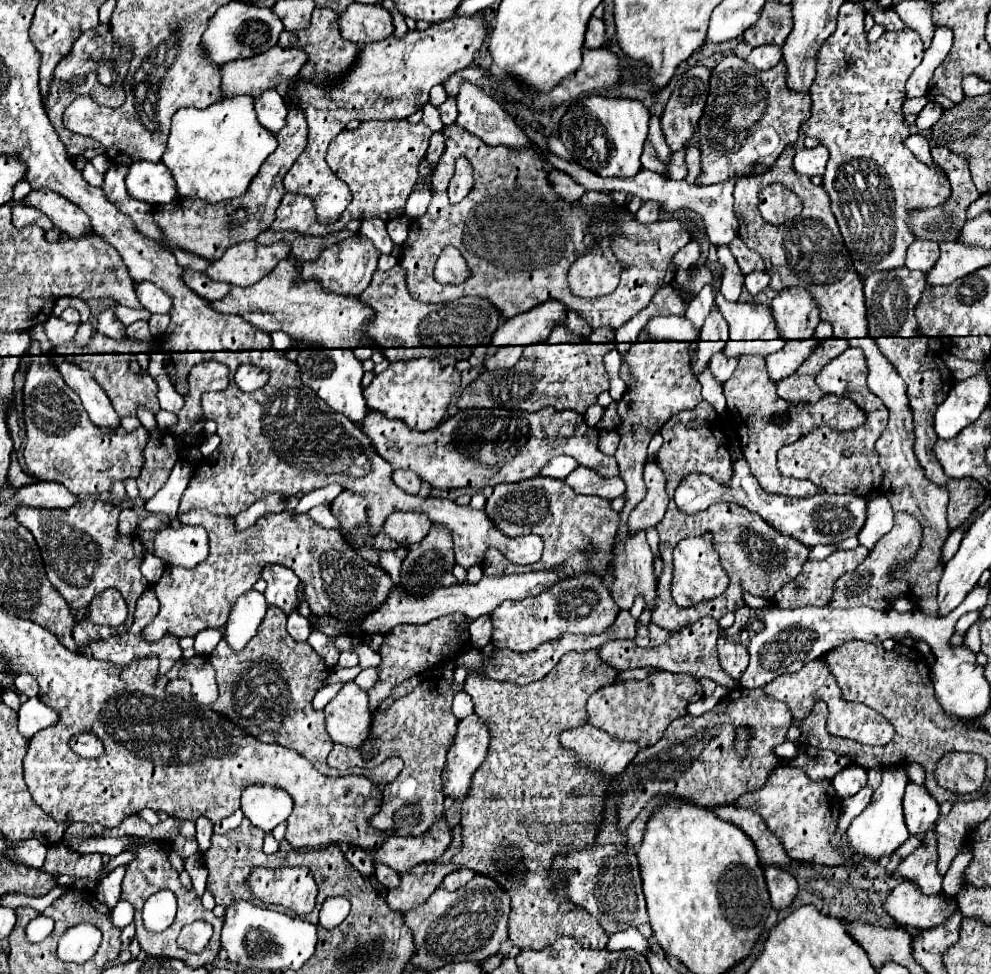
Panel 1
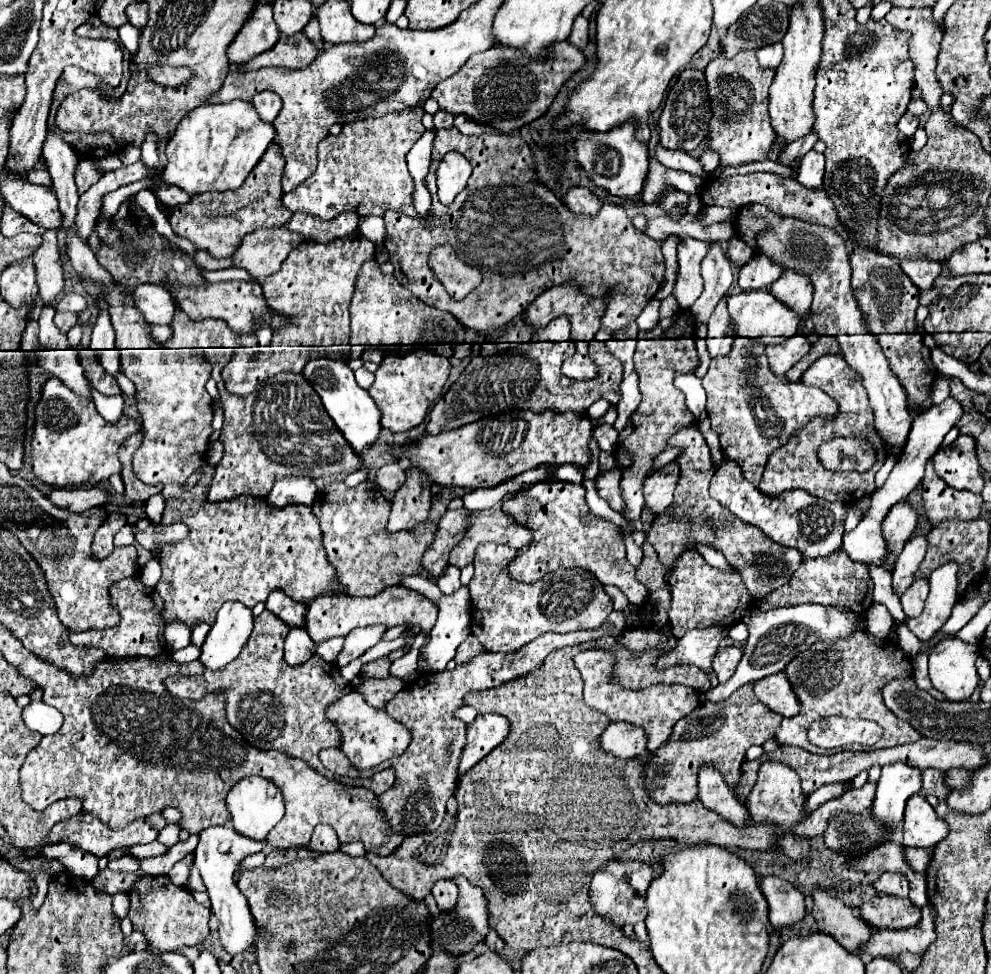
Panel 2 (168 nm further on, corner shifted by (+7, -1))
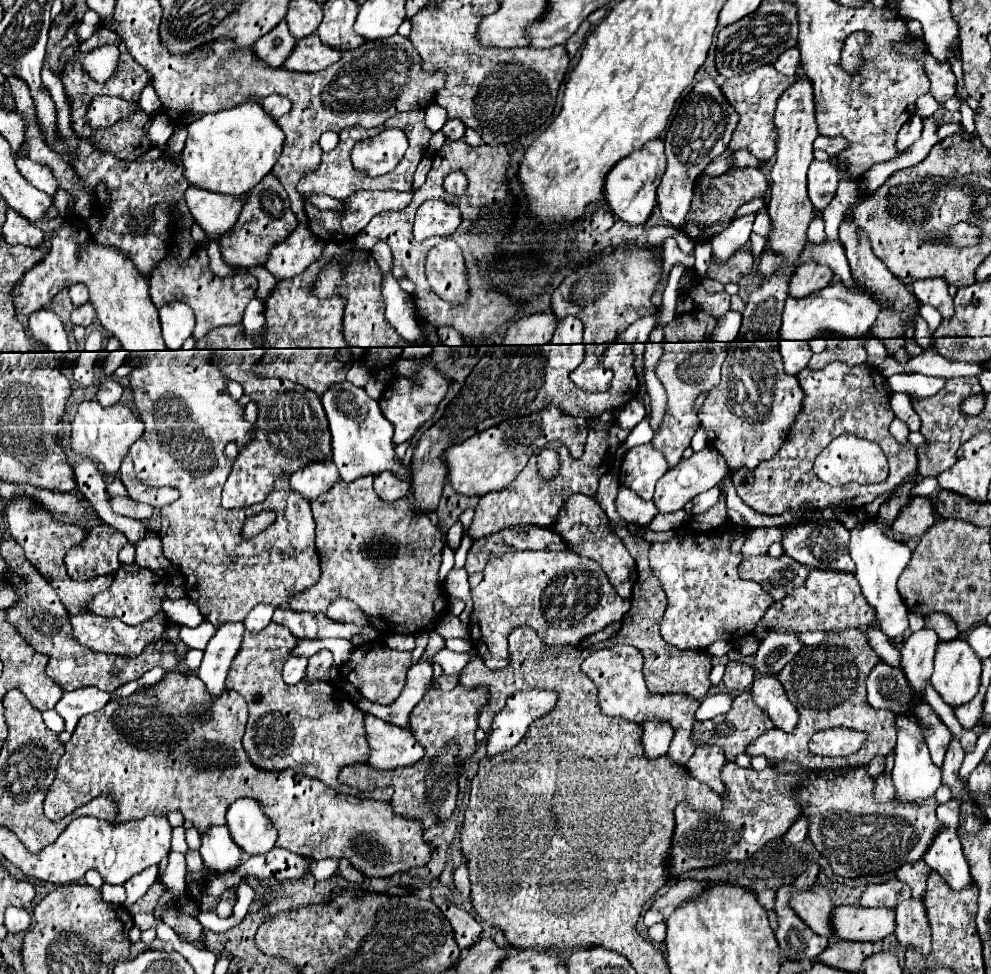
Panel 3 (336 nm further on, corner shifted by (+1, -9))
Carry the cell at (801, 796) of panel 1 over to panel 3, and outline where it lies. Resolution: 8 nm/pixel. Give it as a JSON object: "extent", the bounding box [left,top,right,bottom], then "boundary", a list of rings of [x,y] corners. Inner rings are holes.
{"extent":[895,860,931,898],"boundary":[[[917,860],[913,864],[903,864],[901,868],[895,870],[895,878],[907,882],[913,890],[915,898],[921,898],[927,890],[927,876],[929,876],[931,868],[927,868],[927,864],[923,860]]]}

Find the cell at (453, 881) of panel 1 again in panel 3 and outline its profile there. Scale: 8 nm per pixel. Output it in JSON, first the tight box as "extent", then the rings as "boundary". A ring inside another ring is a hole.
{"extent":[441,902,481,952],"boundary":[[[445,902],[441,906],[441,912],[447,916],[447,920],[453,926],[453,934],[455,934],[455,942],[461,948],[461,952],[465,952],[465,948],[469,948],[481,934],[481,924],[463,908]]]}

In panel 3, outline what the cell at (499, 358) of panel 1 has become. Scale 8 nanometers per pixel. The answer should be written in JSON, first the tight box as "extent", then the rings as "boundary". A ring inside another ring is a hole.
{"extent":[503,310,555,346],"boundary":[[[551,310],[543,314],[531,314],[523,316],[517,322],[513,322],[507,330],[507,336],[503,338],[503,344],[507,346],[539,346],[551,342],[553,330],[555,330],[555,316]]]}

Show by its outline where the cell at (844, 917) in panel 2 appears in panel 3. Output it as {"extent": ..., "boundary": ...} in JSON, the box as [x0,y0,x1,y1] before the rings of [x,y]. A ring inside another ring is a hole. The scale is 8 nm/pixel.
{"extent":[791,884,837,940],"boundary":[[[815,884],[807,892],[797,892],[791,900],[791,908],[797,912],[797,916],[803,918],[803,922],[815,934],[825,936],[827,940],[837,940],[835,928],[831,926],[831,916],[833,916],[835,906],[825,886]]]}

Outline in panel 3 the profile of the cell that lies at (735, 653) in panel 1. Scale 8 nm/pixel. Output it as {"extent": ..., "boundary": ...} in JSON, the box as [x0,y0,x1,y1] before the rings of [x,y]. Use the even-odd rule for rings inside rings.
{"extent":[723,660,755,692],"boundary":[[[737,660],[727,662],[727,670],[723,676],[723,684],[727,690],[743,692],[753,684],[753,680],[755,680],[753,666],[749,666],[745,662],[737,662]]]}

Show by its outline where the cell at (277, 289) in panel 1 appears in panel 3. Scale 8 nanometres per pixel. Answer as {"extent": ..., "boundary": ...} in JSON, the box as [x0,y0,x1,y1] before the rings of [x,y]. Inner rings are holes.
{"extent":[149,246,257,340],"boundary":[[[198,246],[187,262],[181,262],[173,252],[159,264],[151,276],[149,276],[149,290],[151,290],[151,300],[157,308],[161,308],[165,302],[185,302],[193,308],[195,312],[195,330],[193,338],[199,340],[203,338],[209,330],[217,326],[227,326],[227,324],[241,324],[243,312],[249,304],[249,300],[255,296],[257,284],[249,282],[247,274],[241,272],[235,278],[221,280],[209,270],[209,258],[206,247]]]}

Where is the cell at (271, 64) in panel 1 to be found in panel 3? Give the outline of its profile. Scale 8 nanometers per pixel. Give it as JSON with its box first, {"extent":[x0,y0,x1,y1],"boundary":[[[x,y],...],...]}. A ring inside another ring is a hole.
{"extent":[281,34,341,72],"boundary":[[[317,34],[301,38],[281,68],[293,72],[319,72],[341,58],[339,50],[325,46]]]}

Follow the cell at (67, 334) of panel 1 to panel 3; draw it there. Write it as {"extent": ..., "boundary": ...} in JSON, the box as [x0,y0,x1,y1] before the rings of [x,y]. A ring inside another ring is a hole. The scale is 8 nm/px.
{"extent":[71,304,95,326],"boundary":[[[83,304],[83,308],[75,308],[71,312],[71,322],[73,326],[91,326],[95,320],[95,310],[91,304]]]}

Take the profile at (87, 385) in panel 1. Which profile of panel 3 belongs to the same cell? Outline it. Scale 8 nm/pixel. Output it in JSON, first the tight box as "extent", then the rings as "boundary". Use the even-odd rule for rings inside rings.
{"extent":[29,310,69,352],"boundary":[[[43,310],[43,312],[35,312],[35,316],[29,316],[29,332],[49,352],[67,352],[69,350],[69,340],[67,340],[65,328],[53,310]]]}

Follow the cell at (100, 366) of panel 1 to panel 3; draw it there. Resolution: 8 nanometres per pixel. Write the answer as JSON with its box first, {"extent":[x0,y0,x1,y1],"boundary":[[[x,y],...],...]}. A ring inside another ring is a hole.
{"extent":[97,378,123,406],"boundary":[[[107,378],[107,380],[103,380],[103,382],[99,384],[97,400],[99,400],[99,404],[101,404],[101,406],[113,406],[113,404],[117,404],[117,402],[119,402],[121,392],[123,392],[121,384],[119,384],[119,382],[115,382],[113,378]]]}

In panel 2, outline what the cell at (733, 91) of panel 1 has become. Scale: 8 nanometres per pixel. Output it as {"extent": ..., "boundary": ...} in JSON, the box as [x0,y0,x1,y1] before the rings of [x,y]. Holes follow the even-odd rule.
{"extent":[707,50,775,166],"boundary":[[[753,50],[739,52],[735,58],[719,56],[709,62],[707,70],[707,86],[711,96],[711,132],[709,132],[709,148],[719,152],[721,166],[739,166],[745,162],[765,160],[769,150],[775,144],[775,132],[769,124],[767,114],[767,92],[773,82],[775,70],[761,68],[757,64],[757,56]]]}

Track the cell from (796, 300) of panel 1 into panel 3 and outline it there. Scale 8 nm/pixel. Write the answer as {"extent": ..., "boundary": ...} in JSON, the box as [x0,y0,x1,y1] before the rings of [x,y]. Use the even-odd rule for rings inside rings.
{"extent":[789,262,833,298],"boundary":[[[805,262],[795,268],[791,282],[789,282],[789,296],[791,298],[807,298],[813,292],[829,286],[833,280],[833,272],[827,266],[819,266],[815,262]]]}

